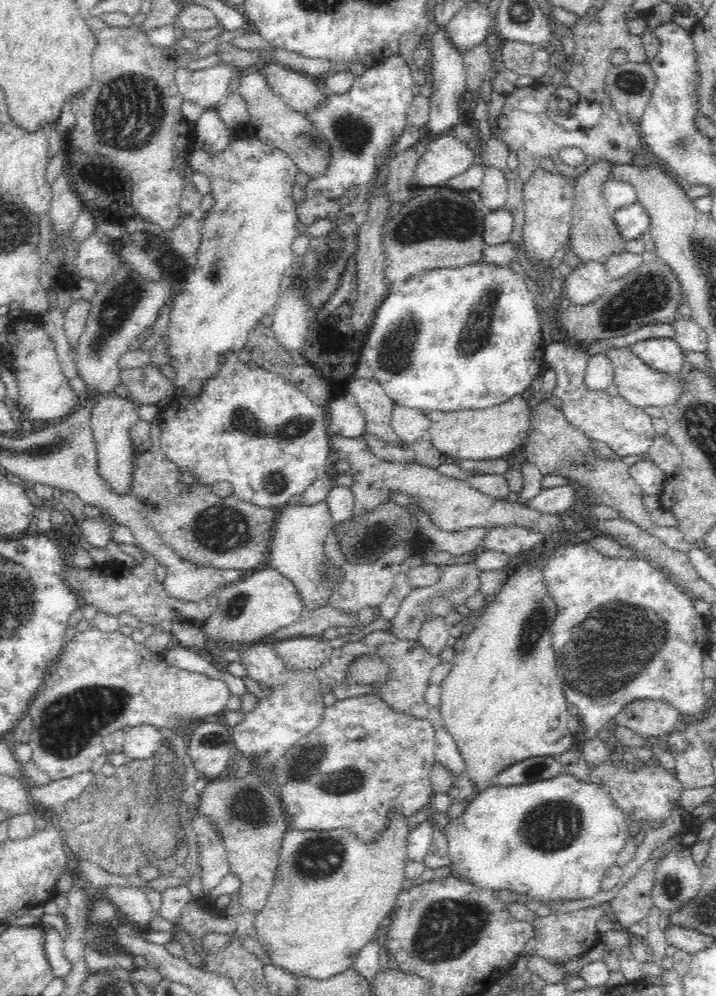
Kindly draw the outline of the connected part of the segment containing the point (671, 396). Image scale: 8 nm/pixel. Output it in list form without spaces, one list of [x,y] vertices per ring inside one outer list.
[[[610,348],[603,354],[614,364],[615,384],[619,387],[620,396],[636,408],[656,406],[660,409],[662,406],[678,402],[680,394],[684,392],[683,380],[676,375],[666,375],[649,368],[631,348]]]

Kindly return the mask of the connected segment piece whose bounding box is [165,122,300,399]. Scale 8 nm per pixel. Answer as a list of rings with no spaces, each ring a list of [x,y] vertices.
[[[249,122],[231,130],[230,135],[230,142],[228,142],[226,148],[222,149],[222,152],[210,155],[210,153],[208,154],[208,152],[205,152],[199,146],[191,151],[189,159],[189,164],[193,171],[201,172],[209,178],[213,204],[205,214],[203,220],[204,228],[202,228],[201,245],[199,254],[197,255],[196,266],[192,272],[186,274],[186,277],[183,279],[181,285],[178,286],[178,290],[172,295],[170,301],[172,312],[170,314],[169,330],[165,341],[169,345],[168,351],[172,355],[173,362],[171,366],[176,371],[176,379],[172,381],[174,386],[173,396],[184,396],[188,397],[188,399],[197,397],[197,394],[201,391],[201,387],[204,386],[204,382],[216,378],[216,374],[221,369],[218,365],[218,358],[222,355],[226,358],[236,356],[236,353],[245,348],[258,321],[267,315],[269,310],[277,306],[278,298],[281,294],[281,282],[285,279],[284,274],[294,264],[295,254],[292,253],[292,243],[300,234],[298,229],[296,229],[299,220],[298,213],[296,213],[296,202],[294,201],[294,186],[297,184],[296,174],[299,172],[297,164],[286,154],[286,151],[282,151],[281,148],[275,147],[270,143],[260,141],[255,133],[255,128]]]

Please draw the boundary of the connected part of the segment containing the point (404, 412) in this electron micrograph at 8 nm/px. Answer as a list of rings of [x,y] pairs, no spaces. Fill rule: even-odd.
[[[393,404],[391,426],[401,443],[412,445],[428,434],[431,422],[422,410]]]

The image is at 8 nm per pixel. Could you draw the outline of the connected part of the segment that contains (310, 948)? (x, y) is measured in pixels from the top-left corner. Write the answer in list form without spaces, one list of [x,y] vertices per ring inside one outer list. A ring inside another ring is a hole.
[[[388,816],[387,827],[374,844],[363,844],[352,831],[339,828],[329,831],[305,831],[289,828],[283,836],[274,886],[266,904],[256,912],[253,936],[264,948],[272,965],[297,977],[318,980],[332,978],[352,966],[358,953],[381,931],[381,922],[390,916],[402,882],[406,878],[408,818]]]

